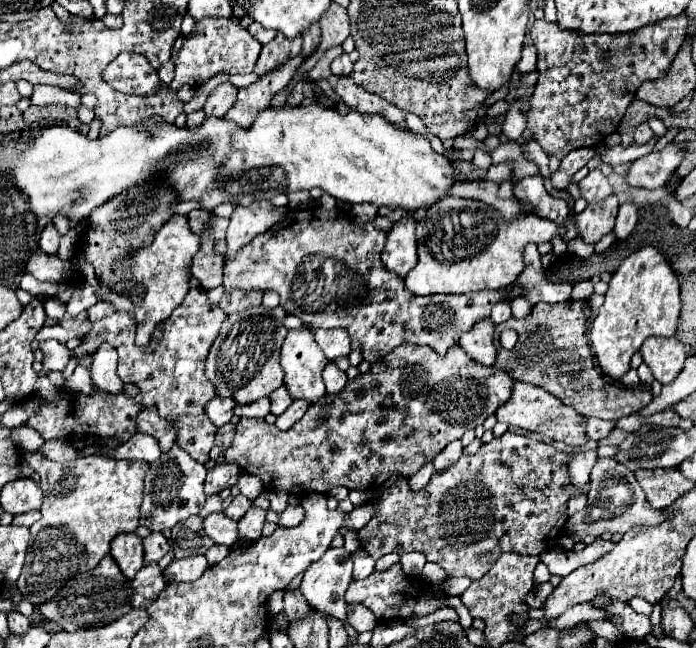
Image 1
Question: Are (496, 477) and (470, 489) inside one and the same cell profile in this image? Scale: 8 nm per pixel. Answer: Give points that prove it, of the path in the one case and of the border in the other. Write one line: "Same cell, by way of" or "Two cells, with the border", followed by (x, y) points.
Same cell, by way of (481, 477)

